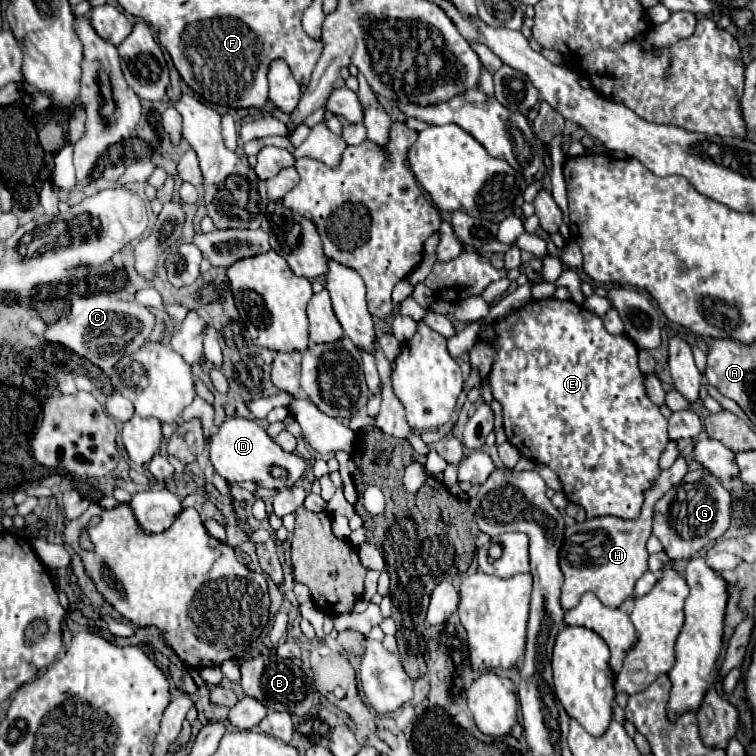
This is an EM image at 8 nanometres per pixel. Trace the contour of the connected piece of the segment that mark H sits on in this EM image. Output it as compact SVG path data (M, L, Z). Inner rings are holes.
M678 458L672 468L664 470L658 480L644 490L644 504L636 520L624 520L616 516L600 516L586 522L576 522L564 532L560 548L560 568L564 572L562 584L562 608L570 610L580 602L584 592L594 592L608 608L618 608L626 598L632 598L636 580L648 570L646 540L651 535L654 506L674 484L686 474L686 460Z

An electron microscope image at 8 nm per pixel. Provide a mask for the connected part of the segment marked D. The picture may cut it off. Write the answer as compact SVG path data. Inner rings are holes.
M230 418L218 428L218 432L210 440L210 460L216 472L228 482L238 482L238 484L254 482L256 486L270 490L282 490L294 486L306 470L306 462L302 456L284 452L266 434L264 428L246 418Z

